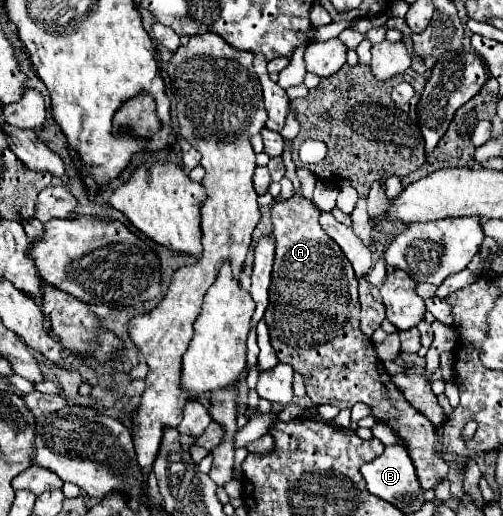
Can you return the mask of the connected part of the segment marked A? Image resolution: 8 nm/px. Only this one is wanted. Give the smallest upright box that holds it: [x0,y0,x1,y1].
[264,195,448,491]

